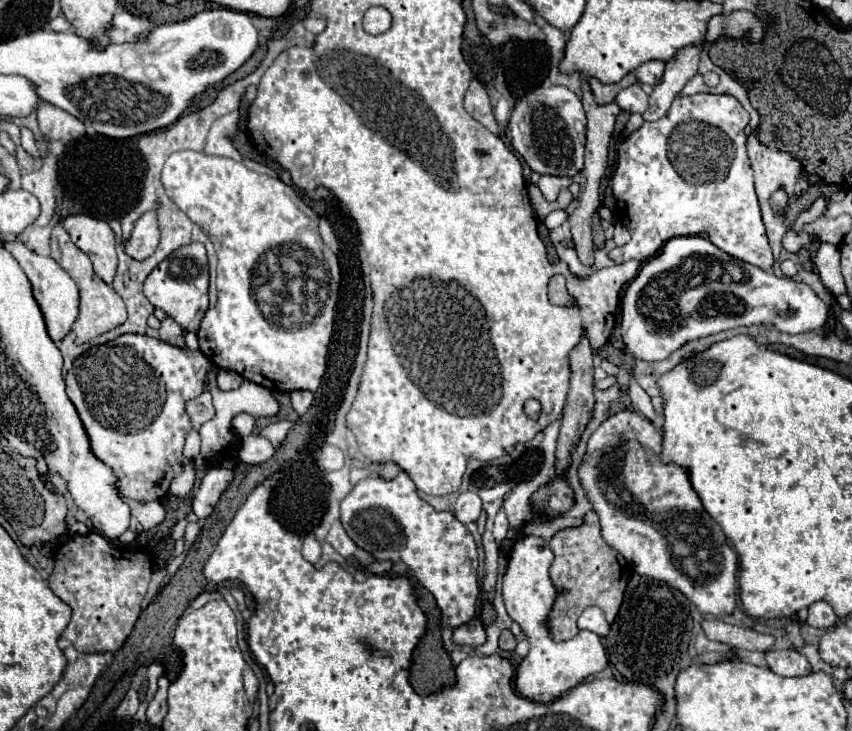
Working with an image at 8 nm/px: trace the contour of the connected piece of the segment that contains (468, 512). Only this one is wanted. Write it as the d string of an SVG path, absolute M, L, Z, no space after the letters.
M462 492L458 496L458 500L456 500L454 514L456 514L456 518L460 522L470 524L470 522L474 522L478 518L480 510L482 510L482 502L480 502L478 494L474 494L474 492Z

